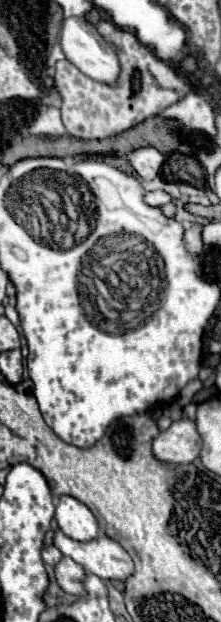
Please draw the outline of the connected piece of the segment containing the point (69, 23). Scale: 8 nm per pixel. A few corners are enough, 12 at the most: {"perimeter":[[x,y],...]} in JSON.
{"perimeter":[[67,18],[59,44],[97,82],[115,84],[119,64],[85,18]]}

